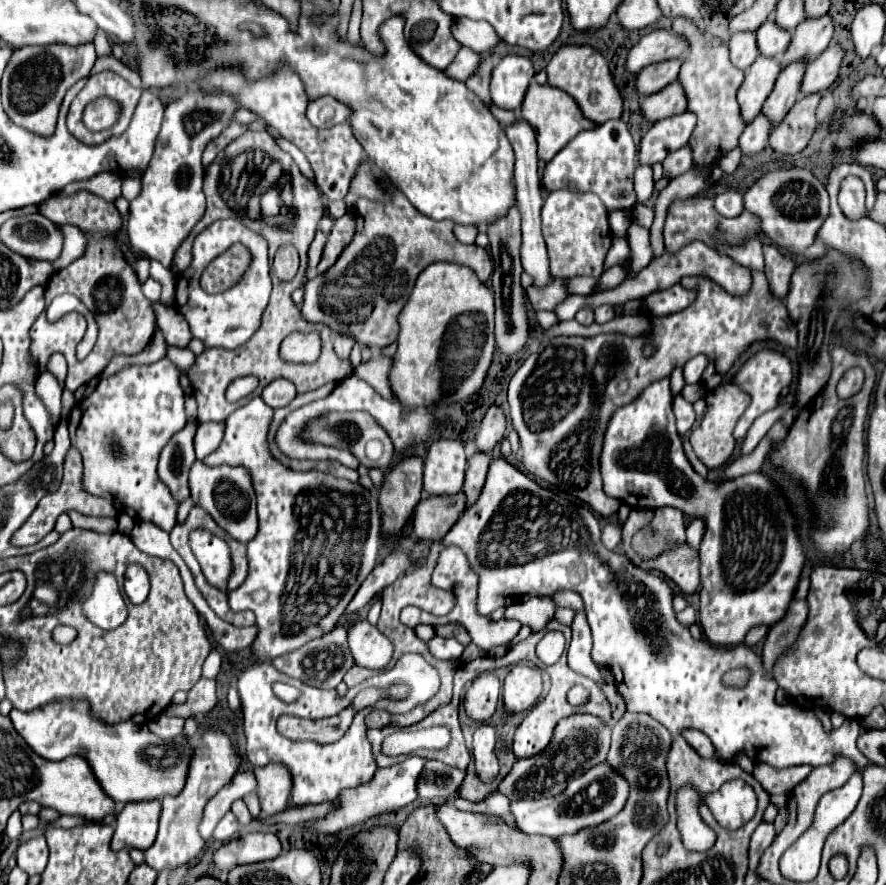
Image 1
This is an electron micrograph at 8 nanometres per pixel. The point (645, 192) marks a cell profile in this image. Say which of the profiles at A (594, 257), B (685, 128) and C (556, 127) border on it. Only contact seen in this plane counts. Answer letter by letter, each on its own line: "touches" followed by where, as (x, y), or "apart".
A: apart
B: touches (644, 164)
C: apart

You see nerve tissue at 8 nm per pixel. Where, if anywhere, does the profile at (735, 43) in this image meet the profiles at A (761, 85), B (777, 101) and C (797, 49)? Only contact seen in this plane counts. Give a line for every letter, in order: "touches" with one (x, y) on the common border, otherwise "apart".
A: touches (753, 61)
B: apart
C: apart

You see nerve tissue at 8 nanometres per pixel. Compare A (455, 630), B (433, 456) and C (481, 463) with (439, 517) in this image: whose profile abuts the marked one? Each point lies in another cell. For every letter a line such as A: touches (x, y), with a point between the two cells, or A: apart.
A: apart
B: touches (443, 494)
C: touches (466, 497)

